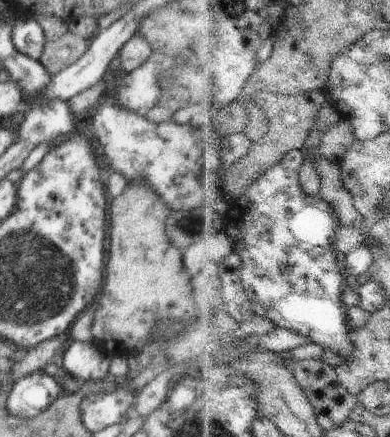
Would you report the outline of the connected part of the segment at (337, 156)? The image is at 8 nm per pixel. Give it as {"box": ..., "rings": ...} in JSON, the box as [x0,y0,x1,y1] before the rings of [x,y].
{"box":[322,118,359,164],"rings":[[[343,118],[337,127],[325,134],[322,140],[322,153],[332,163],[340,164],[349,149],[359,140],[355,125],[347,118]]]}

